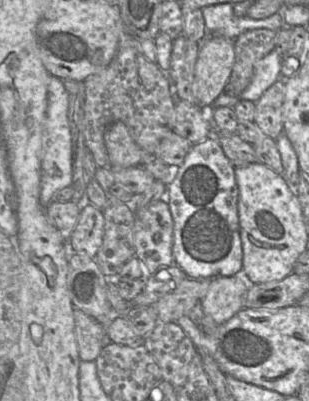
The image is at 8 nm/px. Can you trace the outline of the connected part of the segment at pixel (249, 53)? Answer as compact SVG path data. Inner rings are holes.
M253 29L240 34L234 42L235 61L223 93L240 95L250 84L255 64L274 50L277 31Z

